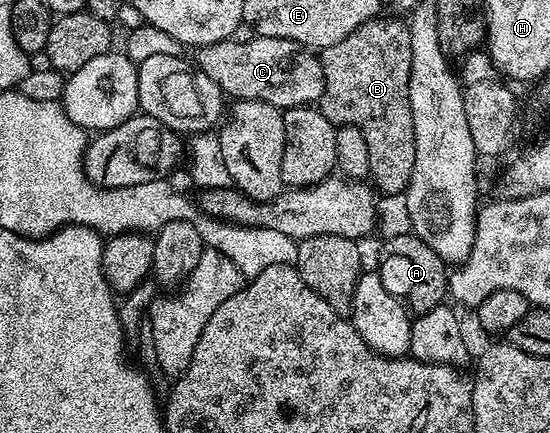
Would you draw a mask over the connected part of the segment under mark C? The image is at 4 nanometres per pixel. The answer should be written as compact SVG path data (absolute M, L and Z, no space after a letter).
M255 34L249 37L249 40L233 38L206 45L195 53L195 67L212 78L224 96L233 101L270 102L270 106L283 110L312 106L323 97L324 75L315 51L286 38Z

